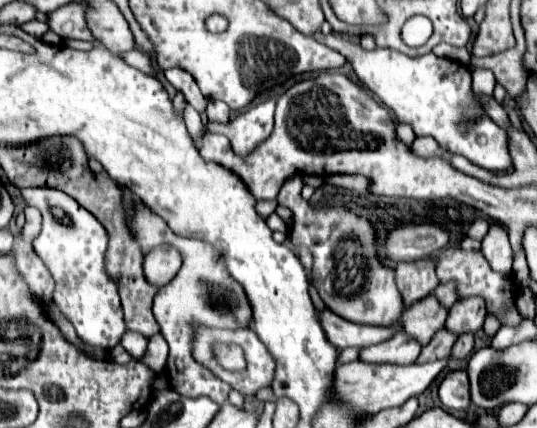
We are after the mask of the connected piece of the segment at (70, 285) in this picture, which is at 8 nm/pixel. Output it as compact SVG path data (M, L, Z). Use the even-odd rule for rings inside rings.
M30 186L20 188L20 194L28 206L36 206L42 214L42 232L34 240L34 252L42 258L46 268L56 280L54 302L62 314L74 324L82 342L94 348L112 350L120 344L126 324L120 306L118 286L104 270L104 252L108 246L104 226L82 208L72 196L58 188Z

